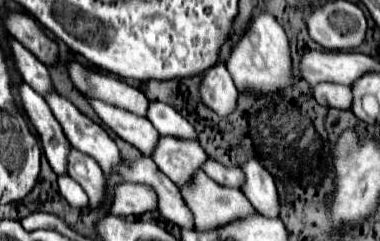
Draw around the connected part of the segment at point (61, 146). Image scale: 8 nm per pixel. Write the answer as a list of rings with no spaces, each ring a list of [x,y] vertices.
[[[19,83],[17,91],[21,97],[23,111],[39,135],[43,153],[45,153],[51,169],[57,175],[67,173],[65,171],[65,151],[69,151],[69,141],[65,139],[65,133],[61,131],[61,125],[57,123],[57,119],[53,119],[49,105],[27,83]]]

